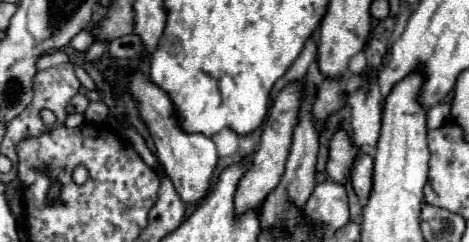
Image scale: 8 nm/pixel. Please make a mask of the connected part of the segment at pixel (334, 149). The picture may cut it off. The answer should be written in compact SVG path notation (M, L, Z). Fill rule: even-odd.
M343 129L337 131L331 139L331 151L329 151L329 161L327 161L329 179L343 185L355 157L357 157L357 147L351 143L349 135Z

